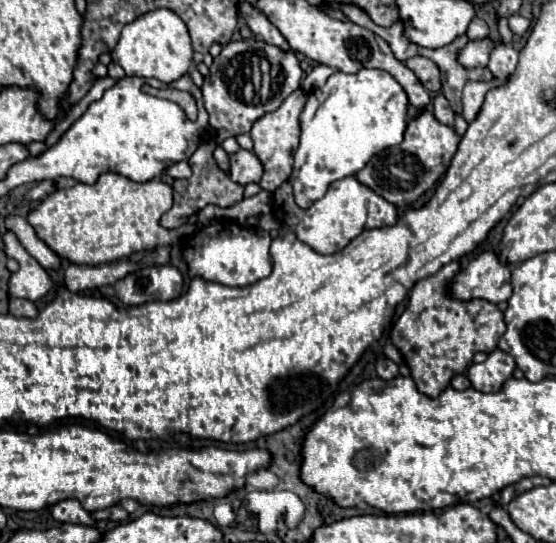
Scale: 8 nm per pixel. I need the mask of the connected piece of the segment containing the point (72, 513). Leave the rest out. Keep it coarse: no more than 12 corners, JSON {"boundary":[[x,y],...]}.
{"boundary":[[62,500],[52,508],[58,522],[92,526],[94,518],[78,500]]}

